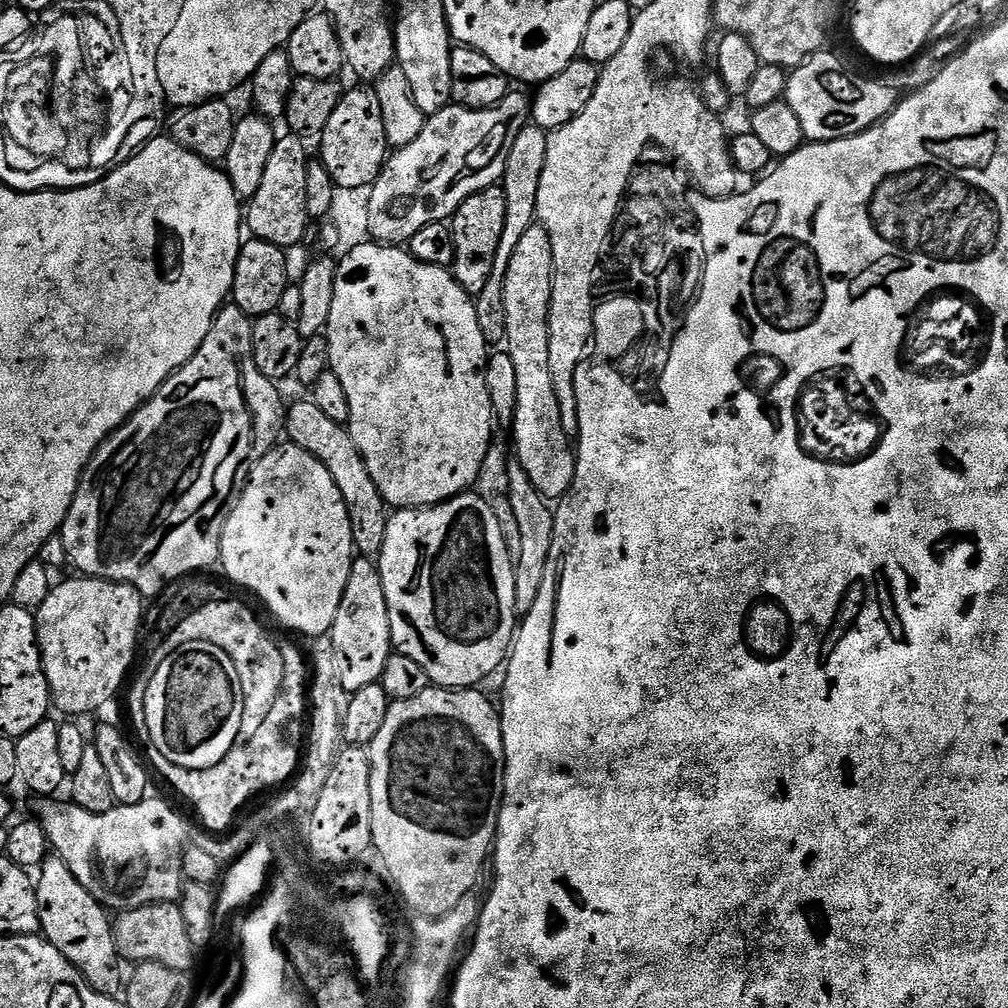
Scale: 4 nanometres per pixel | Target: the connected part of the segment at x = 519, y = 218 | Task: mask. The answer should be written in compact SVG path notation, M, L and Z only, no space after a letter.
M525 126L514 138L514 146L510 146L510 154L506 158L506 170L502 187L506 194L506 226L502 230L502 242L498 242L498 258L494 258L494 270L490 270L490 282L482 294L474 298L478 326L482 326L482 334L490 346L505 343L504 331L506 330L506 302L504 301L504 279L506 270L510 266L510 257L522 234L530 230L532 224L537 223L536 207L538 206L538 182L542 182L542 170L546 166L546 146L549 133L543 128Z

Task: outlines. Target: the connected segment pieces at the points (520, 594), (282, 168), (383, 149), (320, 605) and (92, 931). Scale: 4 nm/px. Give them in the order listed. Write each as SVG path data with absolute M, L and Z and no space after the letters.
M512 462L508 468L508 489L506 495L510 507L514 510L514 519L520 531L520 556L514 561L514 602L516 615L523 618L538 602L538 590L546 578L546 562L550 558L550 546L554 546L554 522L556 521L549 501L541 496L538 489L530 482L526 470L518 462Z
M291 134L279 137L266 161L266 170L262 173L262 182L251 200L246 204L246 228L253 237L262 242L270 242L274 246L291 250L300 246L303 235L310 223L306 210L306 170L310 163L308 148L303 139Z
M349 87L338 102L338 110L330 114L326 130L320 133L319 159L330 170L337 187L356 187L372 185L380 177L384 162L390 155L386 126L382 126L382 106L378 106L375 87Z
M291 442L277 443L276 447L271 448L253 466L252 472L248 475L248 481L244 483L244 489L241 490L231 505L231 510L232 513L230 518L226 518L226 526L222 530L222 538L220 539L219 567L224 567L225 574L234 583L249 588L286 627L293 628L294 631L301 632L302 635L309 636L309 638L329 635L332 631L334 618L338 614L338 606L342 602L342 594L346 590L346 582L350 578L350 570L354 559L350 514L346 502L342 502L342 494L338 491L334 478L330 478L330 470L326 470L326 466L322 466L322 462L318 462L318 458L314 458L298 445Z
M55 854L49 855L40 865L38 875L40 877L35 877L34 887L40 932L44 939L49 940L77 972L84 975L84 981L95 992L116 996L119 988L120 991L122 988L122 976L120 980L120 972L116 969L118 957L114 924L104 905L89 894L86 886L82 886L82 882L78 882L78 878L70 874L66 862L62 862Z

